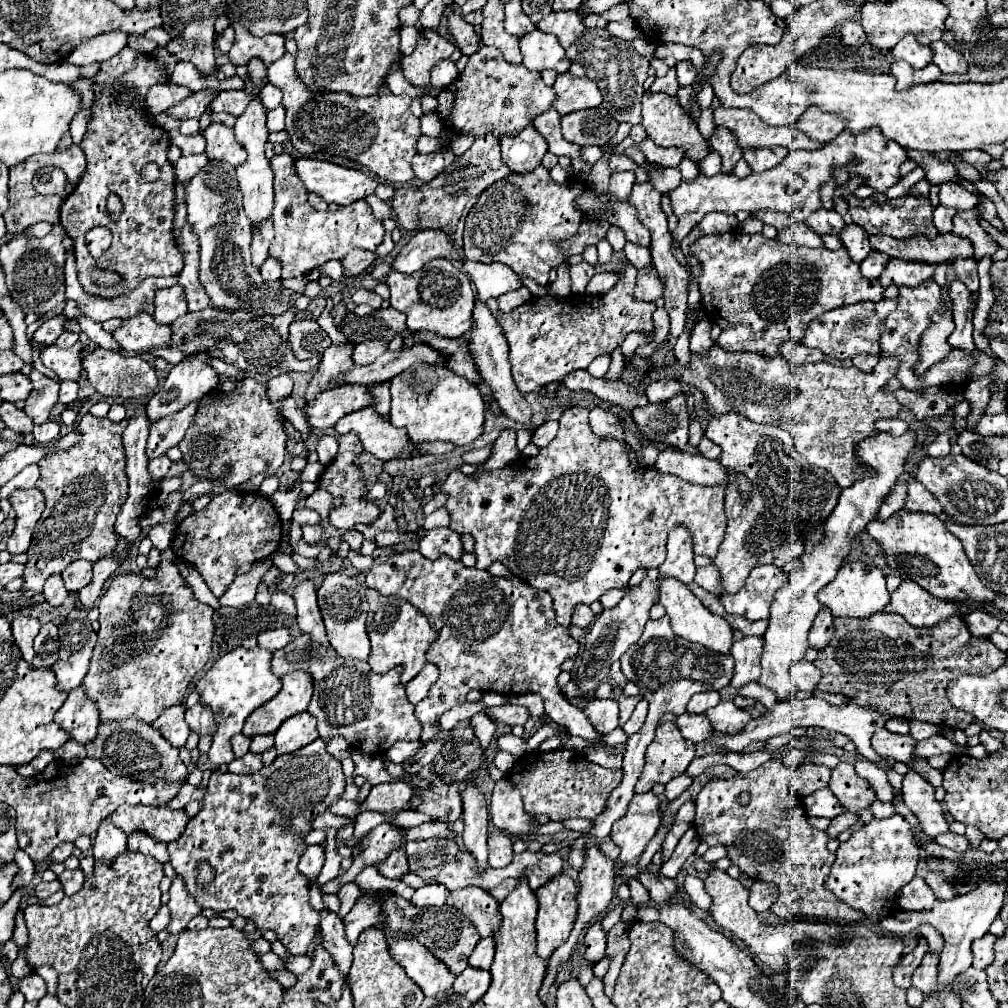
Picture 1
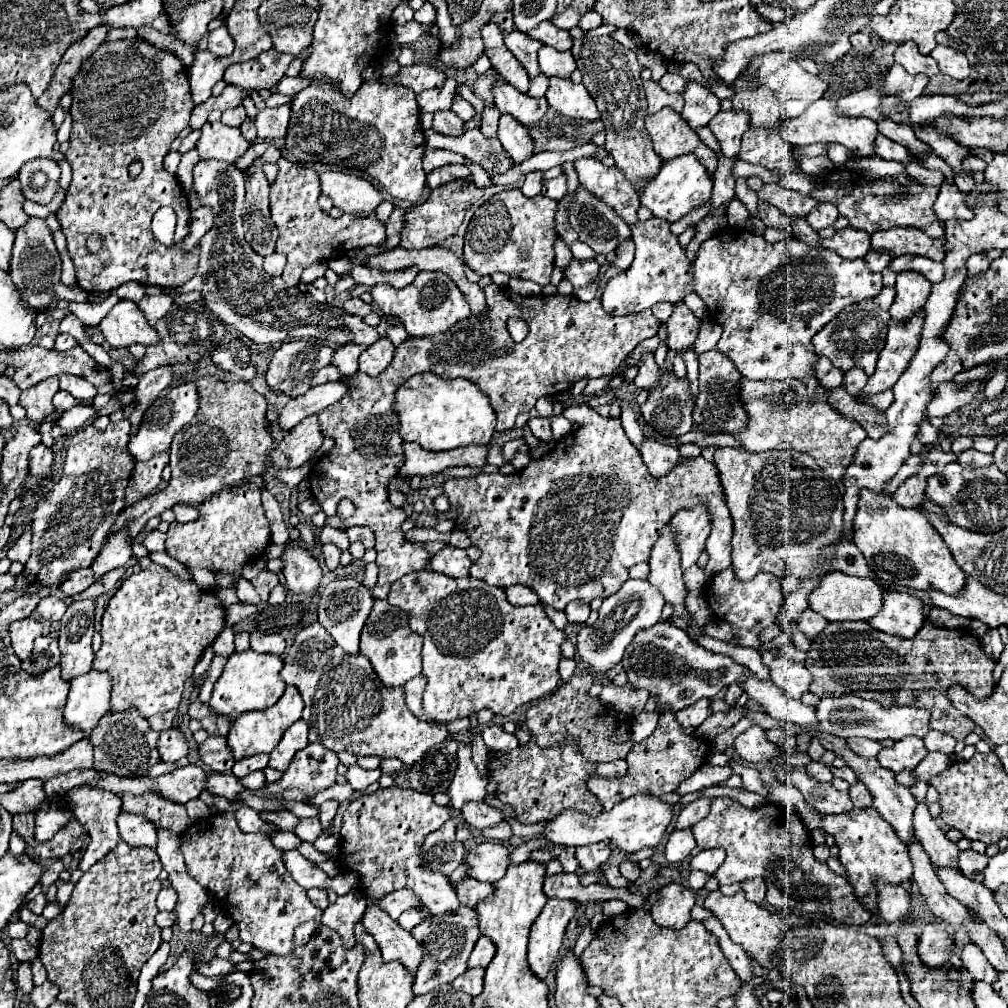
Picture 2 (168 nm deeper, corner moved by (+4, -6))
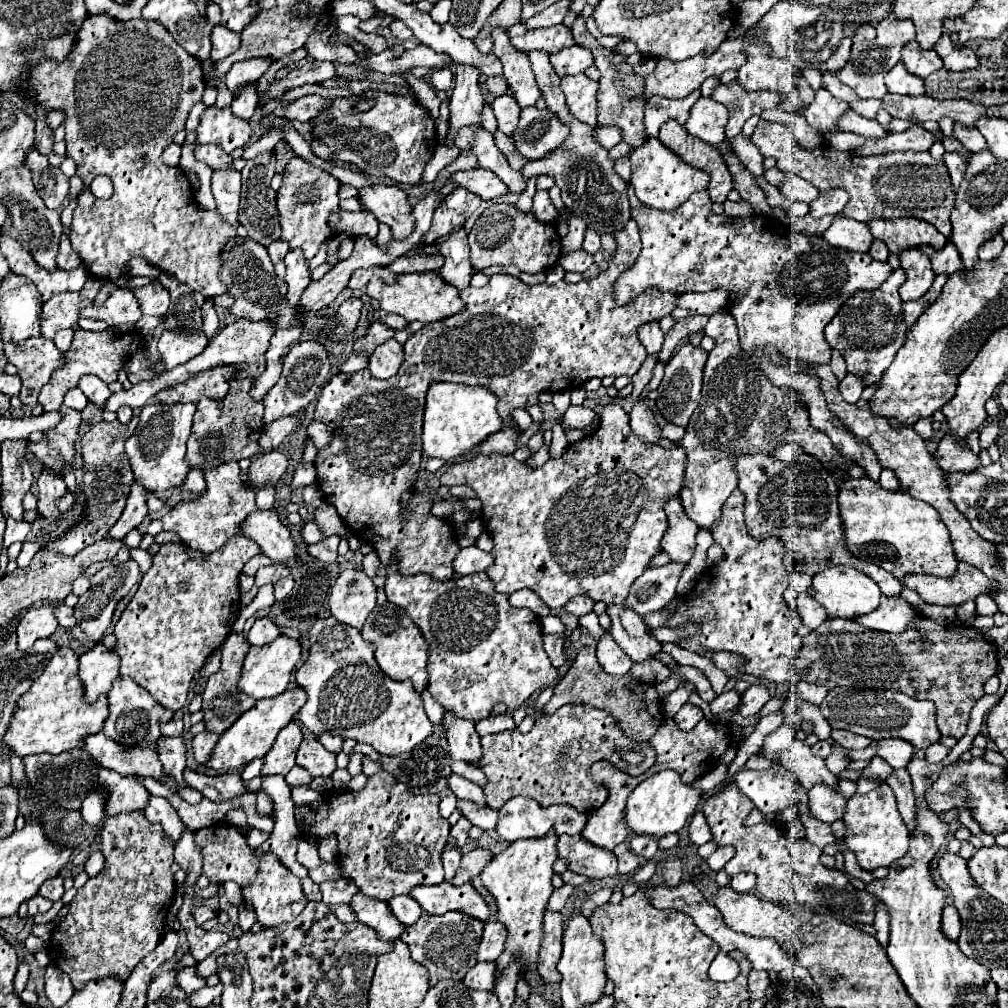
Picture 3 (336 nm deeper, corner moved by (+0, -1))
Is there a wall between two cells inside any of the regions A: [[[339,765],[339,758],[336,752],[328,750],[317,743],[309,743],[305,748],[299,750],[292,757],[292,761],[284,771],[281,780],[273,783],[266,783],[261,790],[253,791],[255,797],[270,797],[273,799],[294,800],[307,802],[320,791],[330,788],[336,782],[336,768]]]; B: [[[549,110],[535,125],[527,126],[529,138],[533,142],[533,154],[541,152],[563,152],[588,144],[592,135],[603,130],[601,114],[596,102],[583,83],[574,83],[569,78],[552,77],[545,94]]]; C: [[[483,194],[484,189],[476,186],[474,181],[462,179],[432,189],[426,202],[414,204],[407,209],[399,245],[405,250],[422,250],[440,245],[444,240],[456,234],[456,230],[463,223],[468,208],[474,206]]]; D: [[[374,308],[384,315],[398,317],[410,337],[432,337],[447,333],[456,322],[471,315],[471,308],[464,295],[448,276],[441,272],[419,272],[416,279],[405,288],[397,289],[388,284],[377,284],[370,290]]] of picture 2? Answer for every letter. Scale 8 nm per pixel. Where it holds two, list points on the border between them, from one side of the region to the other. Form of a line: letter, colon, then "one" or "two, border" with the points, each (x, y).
A: one
B: two, border (549, 107), (554, 108), (565, 116), (579, 117), (587, 121), (600, 121)
C: one
D: one

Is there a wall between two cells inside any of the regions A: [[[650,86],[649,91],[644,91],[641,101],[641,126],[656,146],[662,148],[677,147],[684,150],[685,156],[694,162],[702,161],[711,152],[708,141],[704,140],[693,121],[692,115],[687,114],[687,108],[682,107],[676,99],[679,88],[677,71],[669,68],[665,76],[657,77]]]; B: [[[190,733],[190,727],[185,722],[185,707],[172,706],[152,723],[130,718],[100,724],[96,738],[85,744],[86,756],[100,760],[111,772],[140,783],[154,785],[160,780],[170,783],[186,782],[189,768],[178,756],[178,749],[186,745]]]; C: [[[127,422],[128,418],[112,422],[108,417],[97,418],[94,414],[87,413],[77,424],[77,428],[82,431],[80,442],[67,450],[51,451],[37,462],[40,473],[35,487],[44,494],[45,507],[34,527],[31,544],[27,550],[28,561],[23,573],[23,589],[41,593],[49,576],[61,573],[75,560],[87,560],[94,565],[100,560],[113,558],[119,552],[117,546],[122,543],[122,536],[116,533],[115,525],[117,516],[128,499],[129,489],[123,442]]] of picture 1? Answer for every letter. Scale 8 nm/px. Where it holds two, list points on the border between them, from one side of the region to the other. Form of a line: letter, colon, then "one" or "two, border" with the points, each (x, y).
A: two, border (649, 91), (662, 91), (675, 96)
B: two, border (151, 723), (163, 737), (177, 749)
C: one

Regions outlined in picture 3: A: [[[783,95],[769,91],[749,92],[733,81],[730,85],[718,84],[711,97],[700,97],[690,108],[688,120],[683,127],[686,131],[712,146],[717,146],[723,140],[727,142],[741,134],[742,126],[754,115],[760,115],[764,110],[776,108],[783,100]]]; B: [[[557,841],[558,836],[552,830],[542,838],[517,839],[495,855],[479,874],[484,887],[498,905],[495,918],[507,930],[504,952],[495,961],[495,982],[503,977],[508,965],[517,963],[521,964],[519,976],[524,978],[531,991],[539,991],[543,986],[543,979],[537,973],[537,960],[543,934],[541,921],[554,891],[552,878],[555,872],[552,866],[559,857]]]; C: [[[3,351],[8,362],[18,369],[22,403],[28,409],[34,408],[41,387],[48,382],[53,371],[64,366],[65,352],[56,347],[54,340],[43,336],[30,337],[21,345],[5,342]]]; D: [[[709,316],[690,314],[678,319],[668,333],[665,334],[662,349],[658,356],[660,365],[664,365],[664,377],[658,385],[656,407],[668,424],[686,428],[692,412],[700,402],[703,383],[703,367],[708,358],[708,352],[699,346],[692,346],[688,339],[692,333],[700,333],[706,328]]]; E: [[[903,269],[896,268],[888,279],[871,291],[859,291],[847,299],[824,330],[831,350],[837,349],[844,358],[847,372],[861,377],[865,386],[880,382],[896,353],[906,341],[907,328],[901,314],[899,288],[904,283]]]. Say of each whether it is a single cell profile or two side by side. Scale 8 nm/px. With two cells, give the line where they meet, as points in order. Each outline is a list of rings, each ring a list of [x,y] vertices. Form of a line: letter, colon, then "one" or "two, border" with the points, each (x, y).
A: two, border (711, 98), (720, 102), (727, 110), (727, 121), (724, 128), (725, 139)
B: one
C: one
D: two, border (687, 341), (682, 342), (674, 350), (664, 365)
E: one

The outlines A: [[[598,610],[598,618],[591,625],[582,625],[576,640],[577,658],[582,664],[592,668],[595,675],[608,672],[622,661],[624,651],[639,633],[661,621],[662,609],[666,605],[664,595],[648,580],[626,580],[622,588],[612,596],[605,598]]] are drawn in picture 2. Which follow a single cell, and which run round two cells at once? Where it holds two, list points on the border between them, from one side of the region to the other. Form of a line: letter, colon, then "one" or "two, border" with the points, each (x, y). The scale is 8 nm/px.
A: one

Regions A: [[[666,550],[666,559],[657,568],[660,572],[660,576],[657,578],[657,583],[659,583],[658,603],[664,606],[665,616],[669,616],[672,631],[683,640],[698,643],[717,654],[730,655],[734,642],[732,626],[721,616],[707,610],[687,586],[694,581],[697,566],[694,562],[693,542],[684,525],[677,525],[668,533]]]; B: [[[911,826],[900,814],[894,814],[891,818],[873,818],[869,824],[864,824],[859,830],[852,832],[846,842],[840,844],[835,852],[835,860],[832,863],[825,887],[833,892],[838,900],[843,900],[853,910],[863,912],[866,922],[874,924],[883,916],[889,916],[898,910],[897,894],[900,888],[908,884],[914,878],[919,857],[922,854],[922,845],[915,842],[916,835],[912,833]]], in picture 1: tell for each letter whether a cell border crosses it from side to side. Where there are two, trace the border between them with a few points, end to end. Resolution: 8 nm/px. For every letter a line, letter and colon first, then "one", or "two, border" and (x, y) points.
A: two, border (687, 584), (673, 577), (668, 577), (659, 585)
B: one

